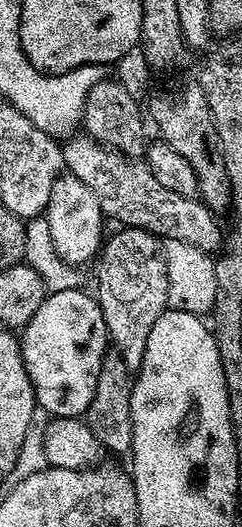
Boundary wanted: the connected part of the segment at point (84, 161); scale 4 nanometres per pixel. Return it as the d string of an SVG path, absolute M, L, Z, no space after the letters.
M71 135L62 142L63 164L77 179L81 179L97 195L97 203L101 207L104 218L116 217L123 227L132 229L146 229L160 239L190 243L201 251L215 255L220 252L225 240L224 230L219 230L220 218L195 197L177 195L177 191L169 191L169 187L161 187L157 179L153 179L153 171L142 160L130 161L130 156L124 155L120 150L108 149L106 145L99 144L86 135Z

